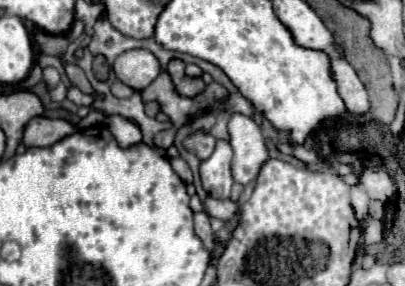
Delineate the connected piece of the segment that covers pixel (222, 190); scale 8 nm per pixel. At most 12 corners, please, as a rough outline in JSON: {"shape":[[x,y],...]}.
{"shape":[[218,141],[200,165],[202,187],[214,199],[230,197],[232,149]]}

